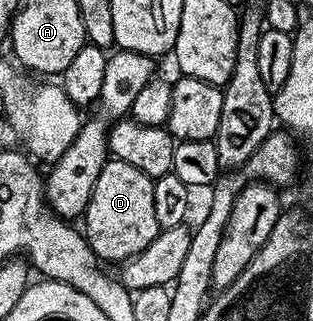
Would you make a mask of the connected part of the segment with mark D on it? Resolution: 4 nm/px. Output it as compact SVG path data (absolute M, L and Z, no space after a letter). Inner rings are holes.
M108 159L97 177L97 186L89 198L87 211L81 217L81 228L87 237L93 254L100 261L122 262L141 254L153 238L157 238L160 226L153 206L155 180L149 174L129 166L129 162Z

